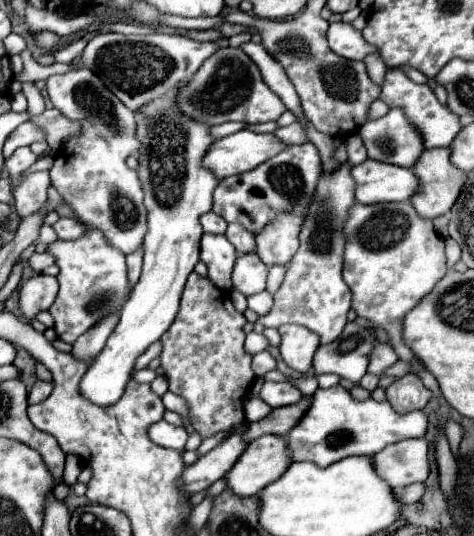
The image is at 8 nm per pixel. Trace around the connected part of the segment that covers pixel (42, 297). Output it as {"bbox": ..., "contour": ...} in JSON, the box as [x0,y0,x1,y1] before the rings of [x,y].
{"bbox":[18,275,58,321],"contour":[[[34,275],[20,285],[18,291],[18,309],[24,319],[32,321],[38,313],[48,311],[58,293],[58,281],[50,275]]]}

